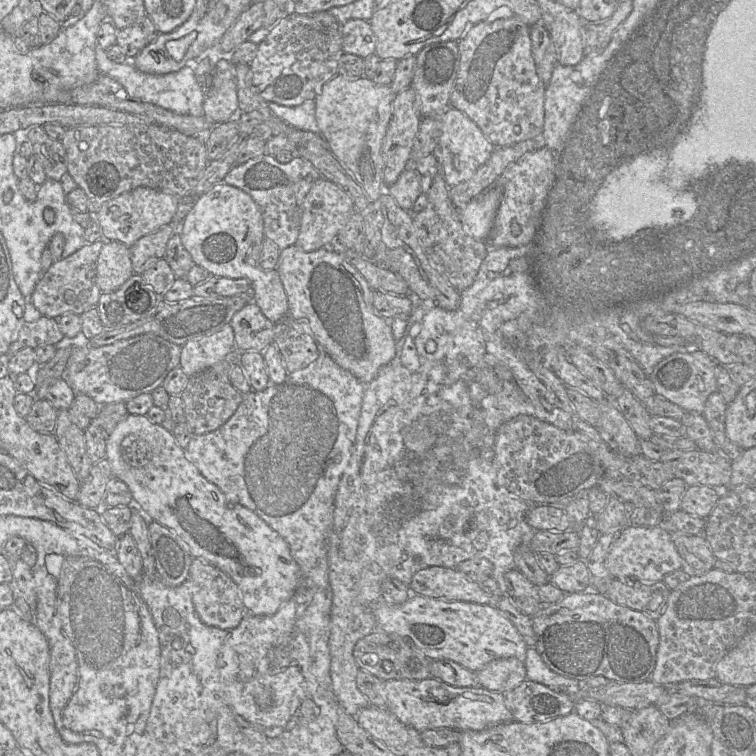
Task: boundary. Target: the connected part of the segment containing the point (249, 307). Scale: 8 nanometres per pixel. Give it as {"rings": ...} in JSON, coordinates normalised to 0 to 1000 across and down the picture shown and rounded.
{"rings":[[[328,401],[320,409],[313,411],[304,430],[311,443],[311,458],[324,466],[348,466],[361,454],[362,430],[337,401]]]}

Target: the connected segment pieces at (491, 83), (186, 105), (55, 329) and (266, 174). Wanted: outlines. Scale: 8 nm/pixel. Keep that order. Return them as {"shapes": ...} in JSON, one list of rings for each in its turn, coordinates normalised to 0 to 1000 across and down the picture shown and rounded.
{"shapes":[[[[683,22],[665,24],[659,26],[646,28],[644,25],[636,30],[630,30],[623,34],[614,46],[606,53],[606,63],[608,70],[608,90],[595,124],[595,140],[611,147],[623,159],[626,159],[631,167],[636,171],[642,181],[653,192],[653,194],[669,194],[690,188],[702,183],[718,177],[720,169],[720,134],[722,114],[714,106],[706,77],[702,67],[702,50],[701,50],[701,34],[692,30]]],[[[128,57],[126,62],[126,78],[131,97],[152,104],[165,116],[172,127],[235,151],[254,153],[270,152],[269,136],[272,120],[261,108],[253,89],[243,87],[233,95],[216,99],[192,97],[173,83],[157,85],[148,81],[142,74],[140,67],[128,60]]],[[[56,417],[46,426],[32,426],[13,456],[11,471],[30,460],[48,460],[62,455],[74,456],[86,443],[81,439],[75,422]]],[[[349,204],[310,220],[295,241],[324,253],[333,261],[347,282],[351,315],[360,317],[374,331],[390,324],[398,299],[402,263],[423,235],[425,230],[413,216],[396,206],[390,206],[382,216],[370,216],[361,205]]]]}

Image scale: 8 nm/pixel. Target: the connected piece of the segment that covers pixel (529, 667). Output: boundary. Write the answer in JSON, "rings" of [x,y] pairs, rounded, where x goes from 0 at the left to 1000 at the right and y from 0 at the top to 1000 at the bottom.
{"rings":[[[698,856],[693,874],[697,899],[718,905],[734,914],[746,915],[755,907],[770,909],[771,902],[746,896],[730,888],[706,856]]]}

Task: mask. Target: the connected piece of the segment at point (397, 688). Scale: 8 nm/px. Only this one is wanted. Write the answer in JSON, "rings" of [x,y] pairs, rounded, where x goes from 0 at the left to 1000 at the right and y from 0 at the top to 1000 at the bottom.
{"rings":[[[575,897],[556,901],[533,898],[508,901],[508,914],[512,939],[554,970],[579,963],[638,967],[680,954],[677,943],[669,935],[668,918],[635,907],[602,909]]]}

